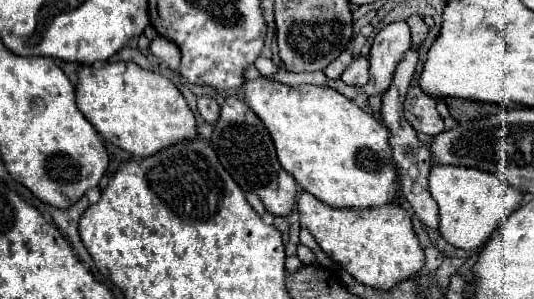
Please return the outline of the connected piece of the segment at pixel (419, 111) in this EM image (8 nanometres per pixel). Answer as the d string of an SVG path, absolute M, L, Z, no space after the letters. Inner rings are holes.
M411 86L409 88L403 106L405 106L403 112L405 112L407 122L417 132L423 132L427 136L435 136L435 134L445 130L443 118L435 110L437 100L433 96L429 96L429 94L425 94L419 86Z

